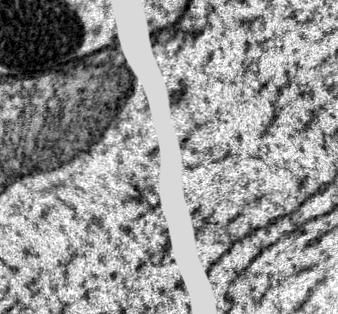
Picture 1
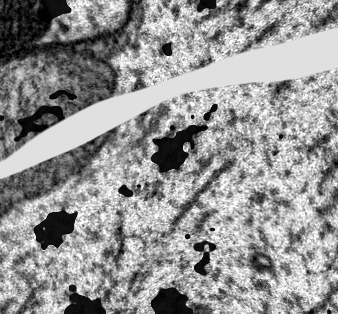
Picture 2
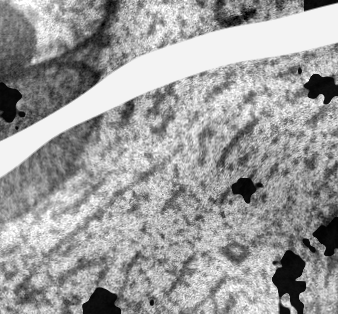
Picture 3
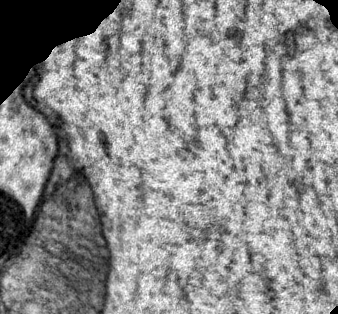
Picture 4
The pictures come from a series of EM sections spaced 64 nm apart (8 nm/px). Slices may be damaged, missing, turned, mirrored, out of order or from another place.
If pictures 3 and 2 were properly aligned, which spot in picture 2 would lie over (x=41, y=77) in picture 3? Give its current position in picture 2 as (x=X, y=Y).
(x=55, y=58)

